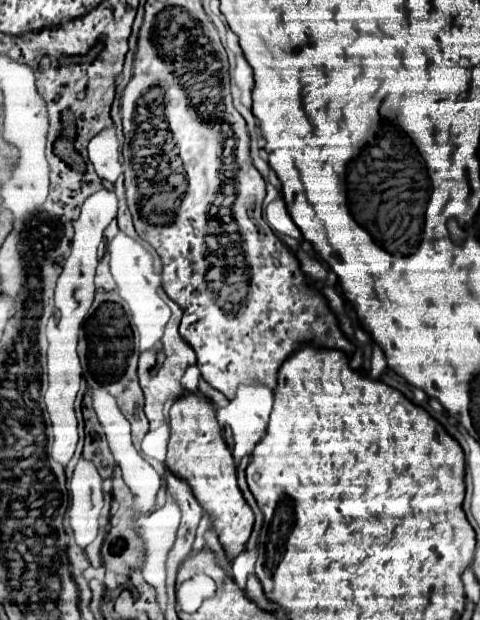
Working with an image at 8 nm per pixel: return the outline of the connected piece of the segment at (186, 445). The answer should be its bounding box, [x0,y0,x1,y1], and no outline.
[166,391,254,559]

